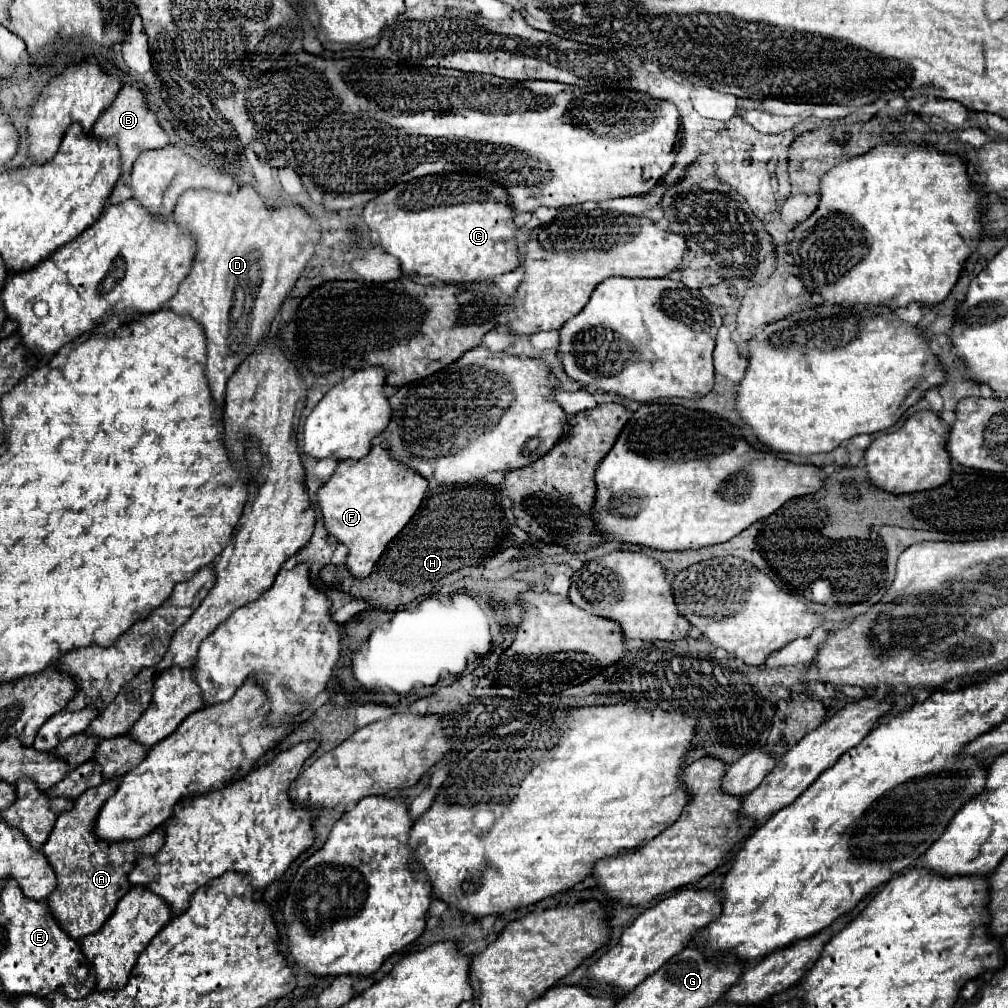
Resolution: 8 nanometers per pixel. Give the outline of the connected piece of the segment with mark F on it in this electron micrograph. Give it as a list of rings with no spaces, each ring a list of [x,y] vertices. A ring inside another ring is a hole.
[[[383,443],[373,445],[363,459],[339,461],[335,473],[317,491],[317,507],[327,533],[347,547],[345,567],[355,579],[365,579],[371,573],[387,543],[419,509],[425,491],[427,481],[419,473],[391,461]]]

